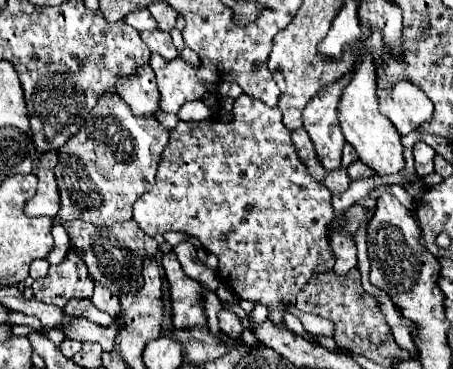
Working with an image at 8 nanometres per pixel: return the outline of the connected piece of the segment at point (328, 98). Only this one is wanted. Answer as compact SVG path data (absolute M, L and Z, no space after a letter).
M348 75L342 77L342 81L336 81L330 87L324 87L322 93L318 93L302 111L304 129L308 131L318 161L326 171L334 171L340 167L344 137L336 119L336 107L342 95L342 89L348 85Z

